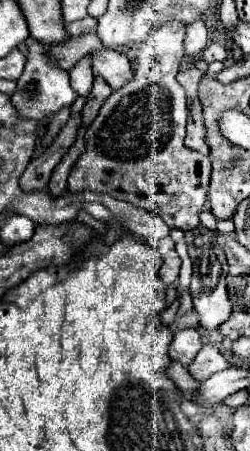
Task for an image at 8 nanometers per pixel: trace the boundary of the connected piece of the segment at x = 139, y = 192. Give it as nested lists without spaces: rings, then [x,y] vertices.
[[[171,21],[169,25],[161,25],[161,29],[153,29],[143,45],[135,53],[133,61],[133,79],[125,83],[121,89],[113,91],[111,97],[103,103],[97,119],[85,133],[87,149],[73,165],[69,175],[69,191],[103,191],[115,199],[127,201],[135,207],[157,213],[171,229],[195,229],[199,225],[199,211],[207,201],[209,177],[211,177],[211,159],[201,155],[195,149],[185,147],[185,123],[187,123],[187,99],[185,89],[177,81],[177,73],[181,71],[181,49],[185,39],[185,25]]]

